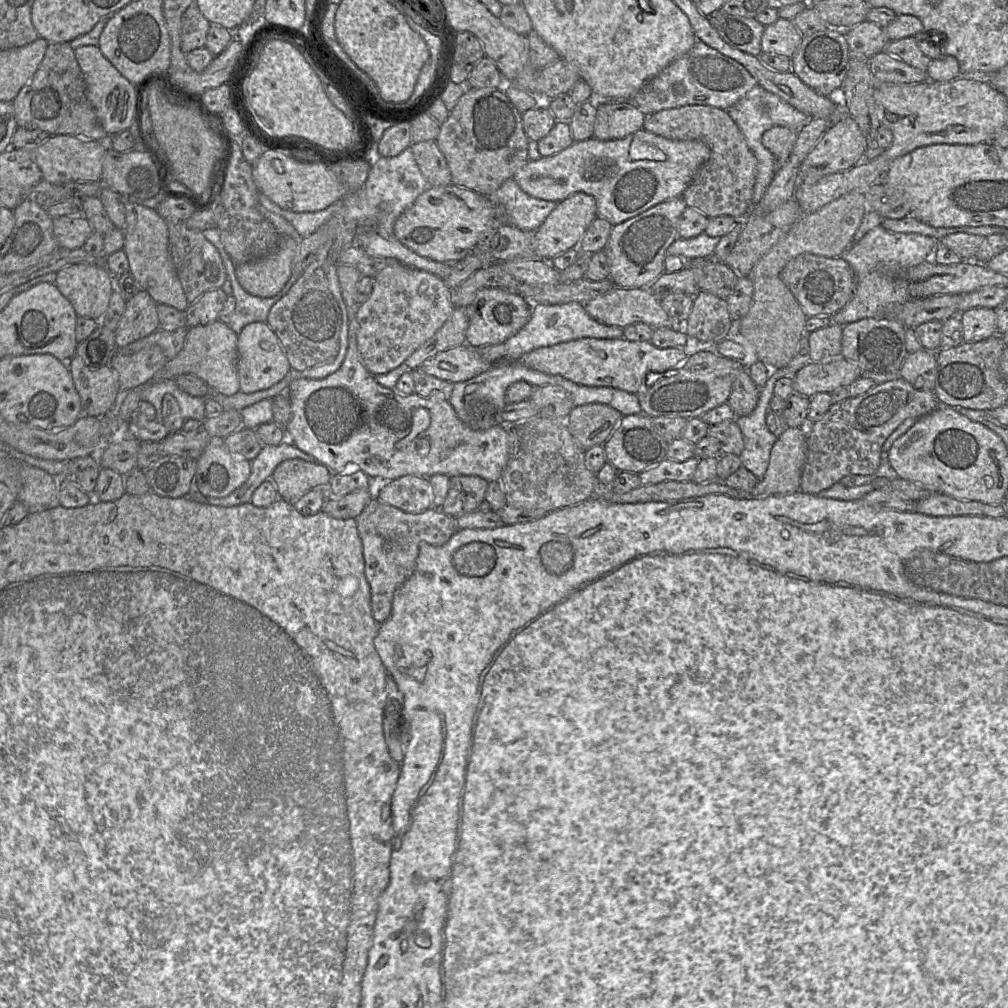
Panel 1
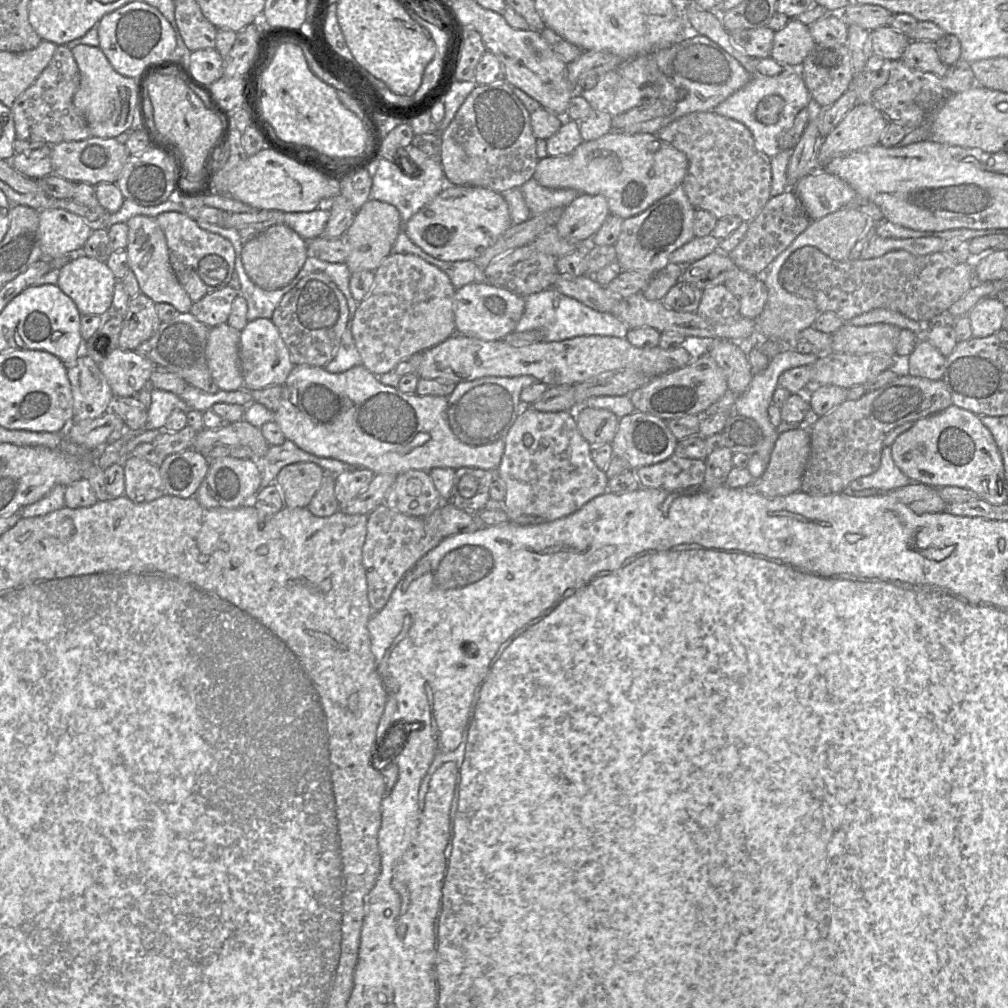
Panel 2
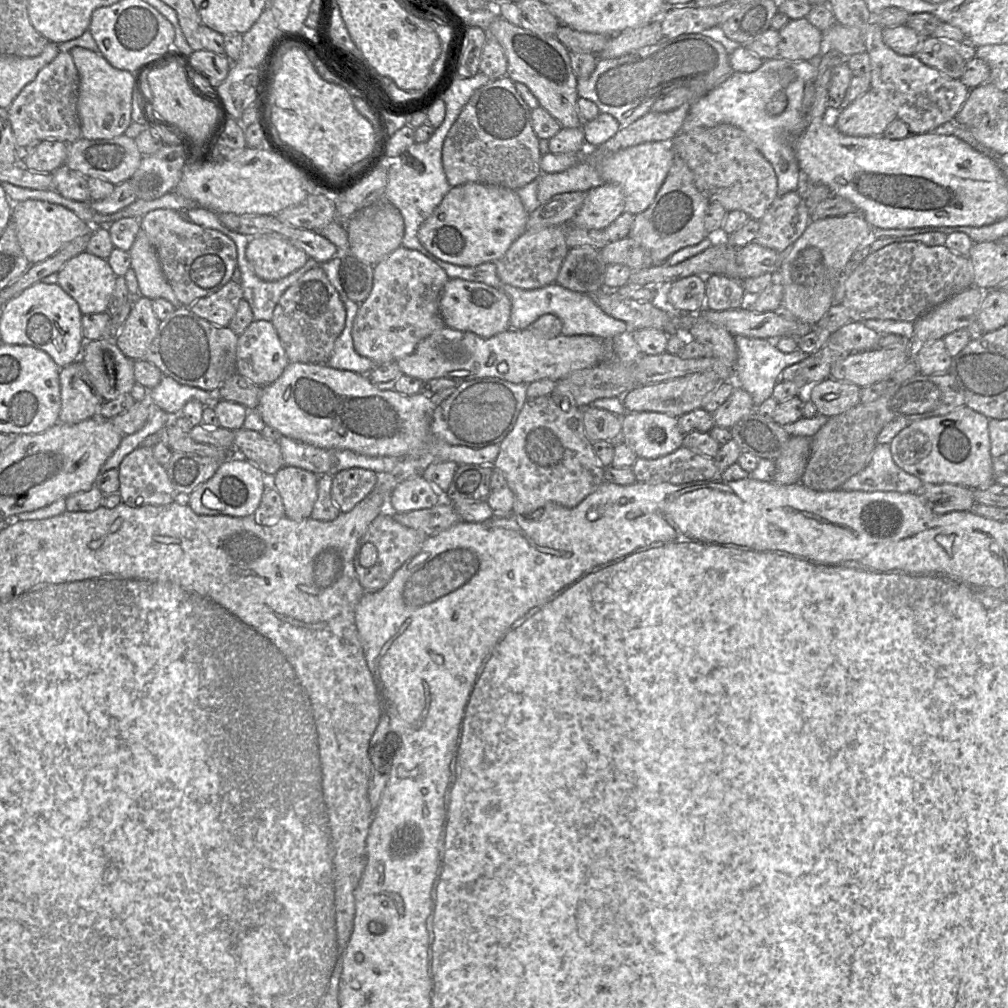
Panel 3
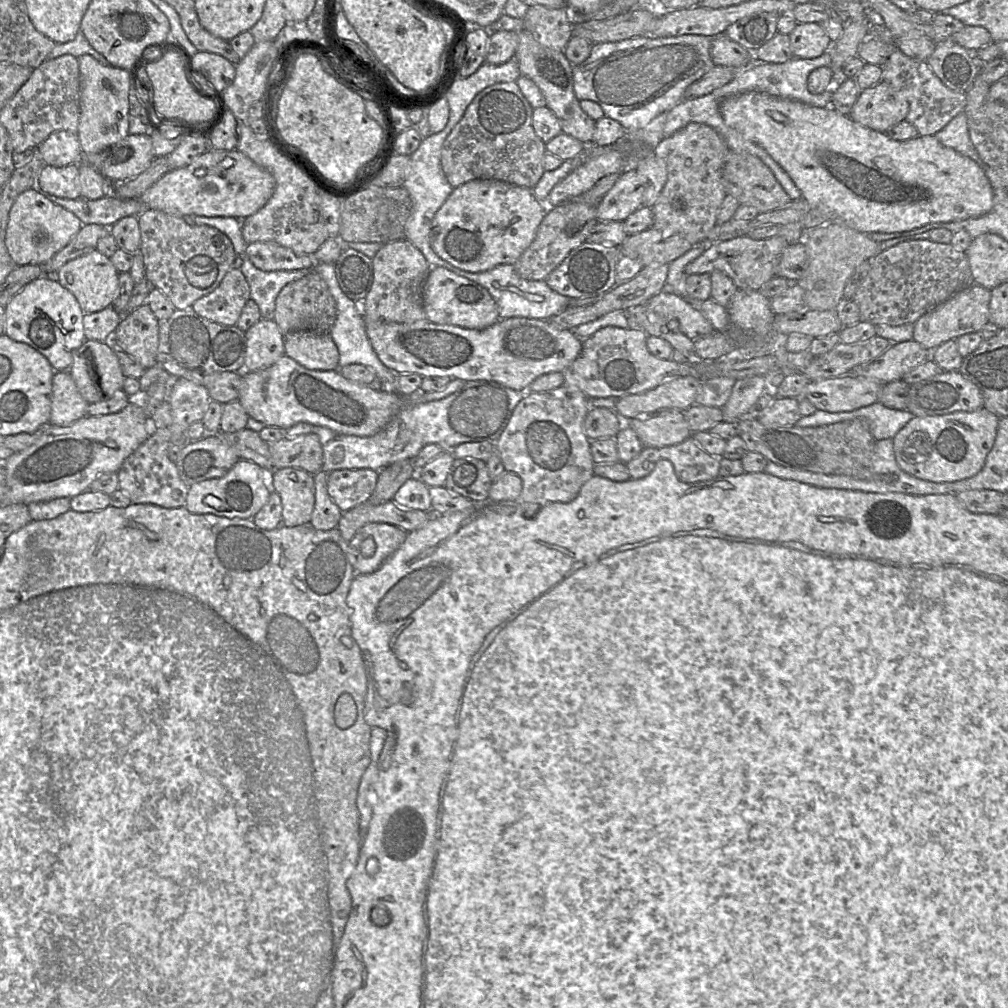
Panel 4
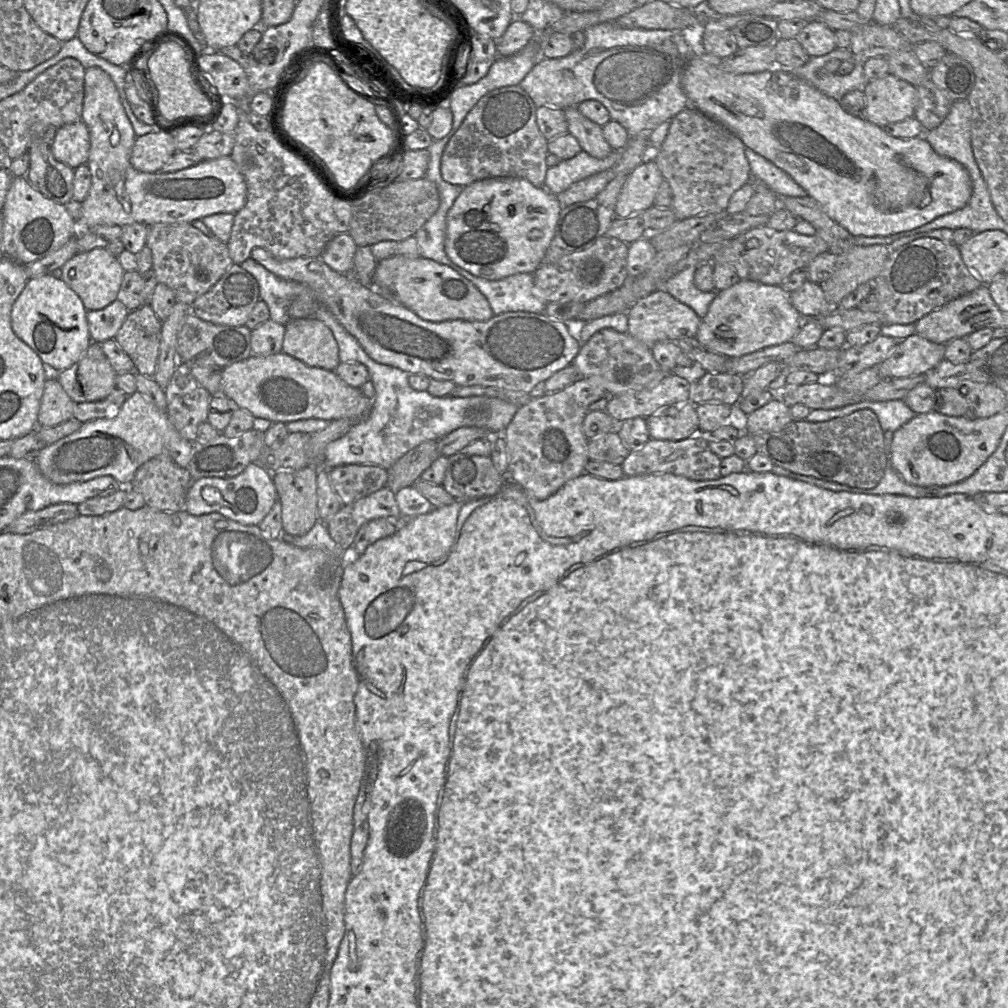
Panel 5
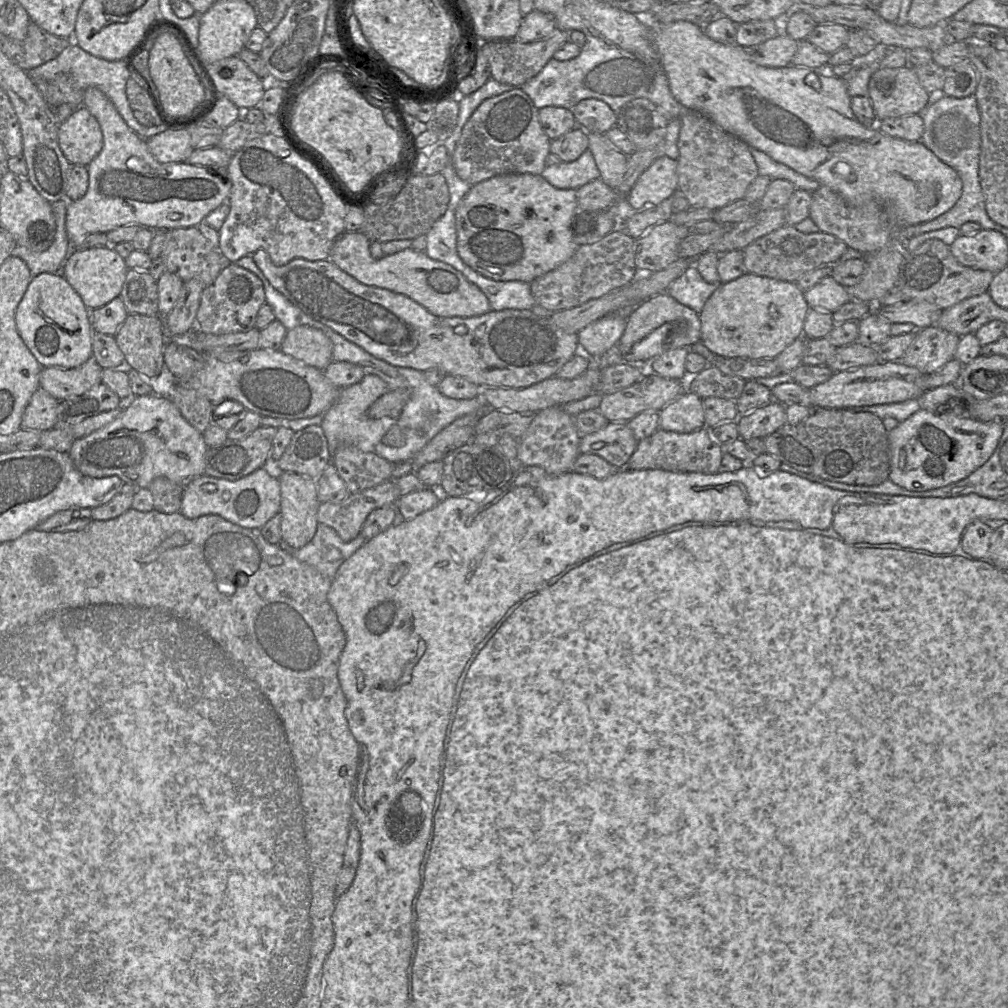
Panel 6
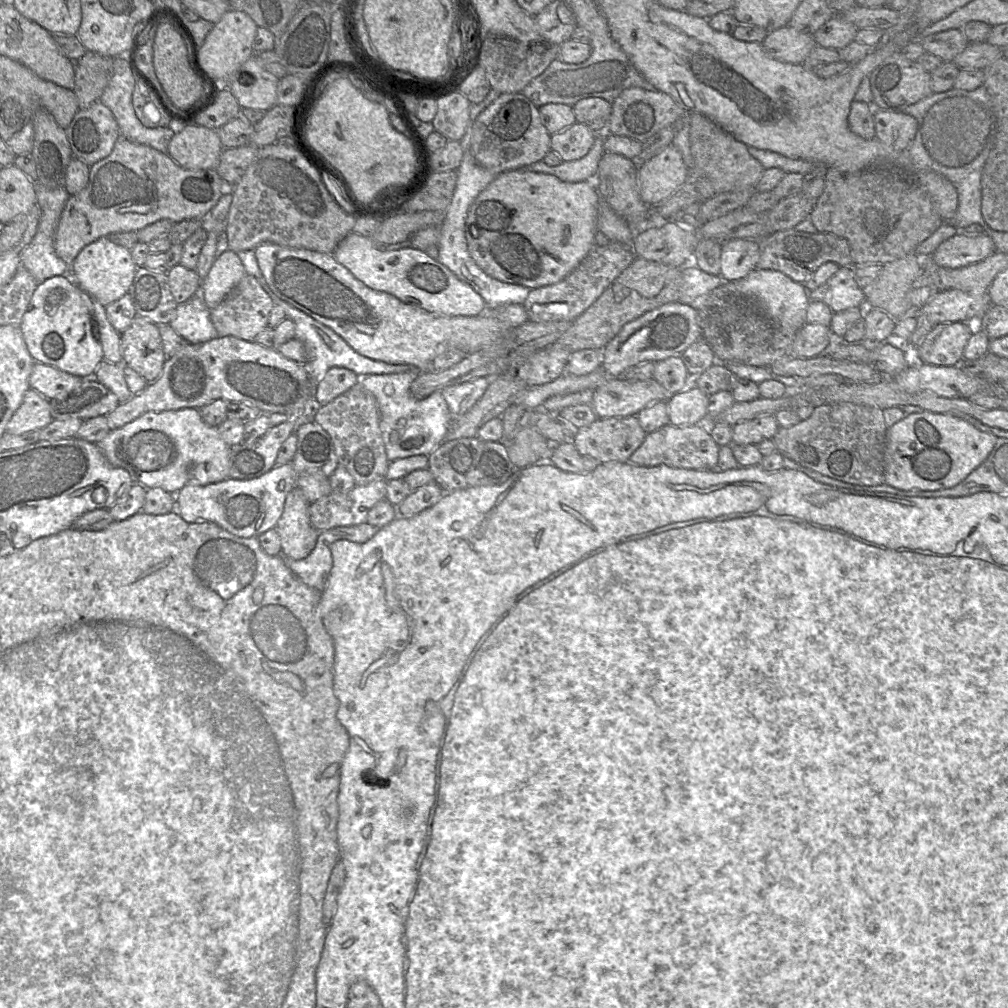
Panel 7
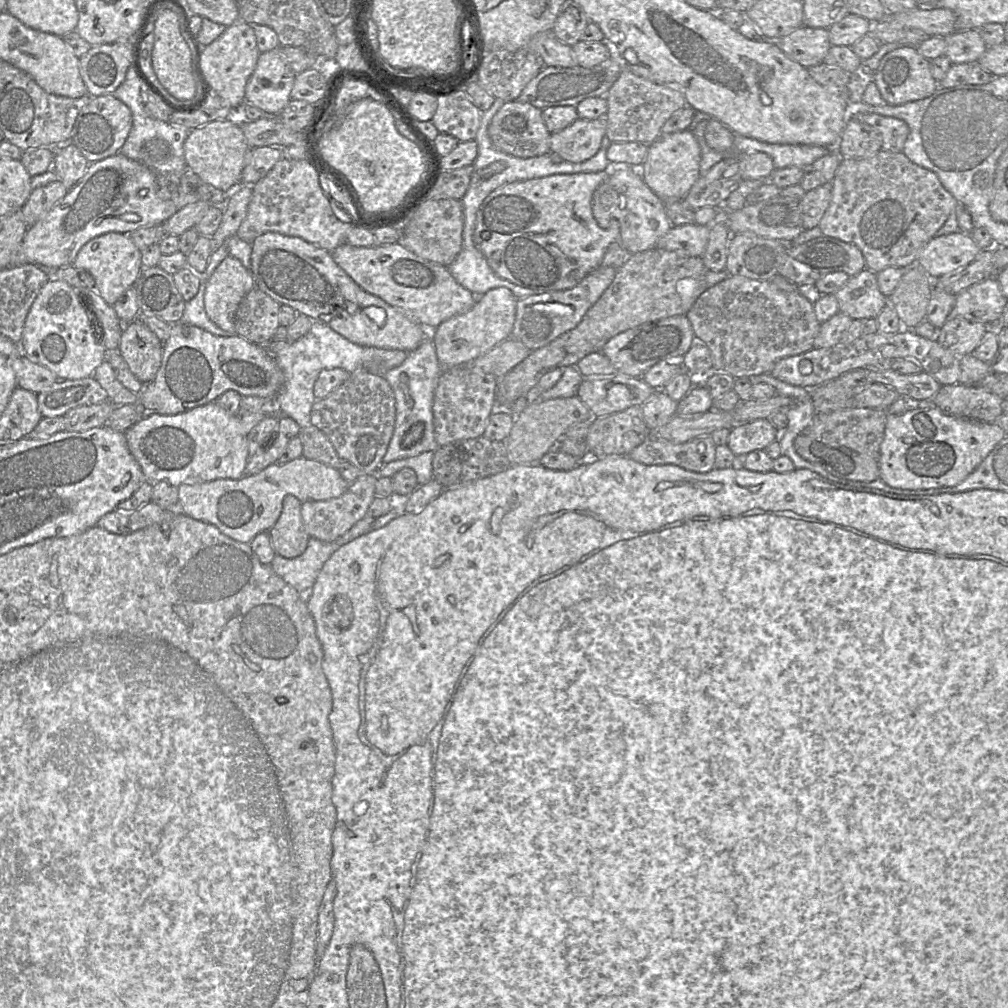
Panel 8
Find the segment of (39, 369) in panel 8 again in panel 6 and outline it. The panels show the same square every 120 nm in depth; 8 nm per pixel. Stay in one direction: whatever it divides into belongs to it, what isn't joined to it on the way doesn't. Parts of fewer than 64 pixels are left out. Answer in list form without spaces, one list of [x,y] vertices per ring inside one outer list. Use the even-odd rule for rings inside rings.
[[[92,356],[75,368],[43,367],[40,387],[59,401],[77,396],[102,382],[103,368]]]

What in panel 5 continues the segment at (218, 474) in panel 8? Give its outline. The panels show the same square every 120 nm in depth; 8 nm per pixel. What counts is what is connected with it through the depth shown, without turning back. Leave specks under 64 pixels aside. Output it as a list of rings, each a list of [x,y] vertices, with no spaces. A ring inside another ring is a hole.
[[[136,391],[126,398],[116,415],[82,423],[77,431],[41,449],[34,461],[42,474],[56,484],[84,482],[102,476],[111,476],[122,486],[129,486],[137,469],[146,461],[161,454],[168,454],[177,465],[186,468],[191,451],[192,442],[178,433],[169,422],[166,411],[158,409],[143,394]]]

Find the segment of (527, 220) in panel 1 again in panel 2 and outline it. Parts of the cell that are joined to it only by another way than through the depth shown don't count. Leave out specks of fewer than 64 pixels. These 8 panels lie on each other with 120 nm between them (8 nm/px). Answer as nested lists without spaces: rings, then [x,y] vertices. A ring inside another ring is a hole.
[[[533,178],[519,188],[532,215],[538,215],[553,208],[565,208],[580,195],[577,190],[570,188],[544,187]]]

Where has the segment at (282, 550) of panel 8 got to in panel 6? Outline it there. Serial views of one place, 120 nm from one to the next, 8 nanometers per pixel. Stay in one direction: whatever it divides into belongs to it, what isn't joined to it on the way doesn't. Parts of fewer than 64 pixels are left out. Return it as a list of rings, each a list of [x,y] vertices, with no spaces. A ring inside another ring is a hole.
[[[278,472],[280,484],[281,540],[299,549],[308,544],[317,530],[320,504],[317,483],[294,472]]]

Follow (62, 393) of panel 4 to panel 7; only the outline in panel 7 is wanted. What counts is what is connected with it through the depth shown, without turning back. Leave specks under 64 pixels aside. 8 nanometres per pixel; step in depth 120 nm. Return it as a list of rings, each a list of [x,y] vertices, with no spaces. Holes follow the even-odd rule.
[[[28,389],[19,408],[6,426],[7,434],[21,435],[41,430],[53,420],[49,400],[34,389]]]

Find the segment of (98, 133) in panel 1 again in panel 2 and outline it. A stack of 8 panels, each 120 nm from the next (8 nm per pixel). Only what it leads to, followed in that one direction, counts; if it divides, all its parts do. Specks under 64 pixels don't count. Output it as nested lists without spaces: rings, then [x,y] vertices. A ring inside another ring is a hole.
[[[65,44],[58,45],[46,68],[10,107],[16,138],[33,141],[45,140],[50,145],[89,138],[91,133],[87,121],[73,104],[79,84],[80,73],[71,49]]]

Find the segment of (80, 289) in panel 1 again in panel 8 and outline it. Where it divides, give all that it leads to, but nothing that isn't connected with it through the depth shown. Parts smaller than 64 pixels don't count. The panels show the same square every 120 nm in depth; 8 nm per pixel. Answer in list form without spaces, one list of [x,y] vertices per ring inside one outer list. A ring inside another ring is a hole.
[[[108,232],[88,241],[78,252],[73,265],[79,271],[91,274],[94,290],[110,305],[113,305],[130,287],[134,287],[143,269],[141,250],[128,234]]]

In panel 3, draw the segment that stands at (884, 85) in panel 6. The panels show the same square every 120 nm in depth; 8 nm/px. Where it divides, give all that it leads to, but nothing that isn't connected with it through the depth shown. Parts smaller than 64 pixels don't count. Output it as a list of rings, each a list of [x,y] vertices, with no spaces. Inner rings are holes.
[[[869,89],[849,106],[838,111],[835,126],[847,136],[881,136],[895,119],[897,113],[890,102]]]

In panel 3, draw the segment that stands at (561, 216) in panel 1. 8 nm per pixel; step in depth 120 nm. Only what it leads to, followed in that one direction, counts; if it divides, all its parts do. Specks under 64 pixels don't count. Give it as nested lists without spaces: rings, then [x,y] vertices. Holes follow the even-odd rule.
[[[613,183],[589,190],[572,221],[573,227],[605,230],[625,208],[625,196],[620,186]]]

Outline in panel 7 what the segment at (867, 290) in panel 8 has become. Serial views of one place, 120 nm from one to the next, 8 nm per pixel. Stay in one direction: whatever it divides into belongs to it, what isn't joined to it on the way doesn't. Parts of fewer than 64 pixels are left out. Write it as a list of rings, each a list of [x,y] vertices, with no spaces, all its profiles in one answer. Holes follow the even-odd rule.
[[[840,267],[825,284],[808,294],[811,301],[825,303],[834,313],[866,307],[865,294],[856,283],[853,267]]]

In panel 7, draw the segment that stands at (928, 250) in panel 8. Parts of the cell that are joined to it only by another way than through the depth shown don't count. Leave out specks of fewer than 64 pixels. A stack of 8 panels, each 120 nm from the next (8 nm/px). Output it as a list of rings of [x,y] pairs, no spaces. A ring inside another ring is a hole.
[[[956,234],[942,242],[932,253],[931,259],[941,267],[957,269],[980,262],[995,251],[993,240],[987,234]]]

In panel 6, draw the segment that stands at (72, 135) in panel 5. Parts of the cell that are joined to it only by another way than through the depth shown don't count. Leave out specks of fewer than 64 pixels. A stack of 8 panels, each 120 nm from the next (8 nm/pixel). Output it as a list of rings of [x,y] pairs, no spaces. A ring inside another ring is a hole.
[[[81,105],[58,129],[58,143],[73,165],[87,166],[103,147],[103,134],[97,119]]]

